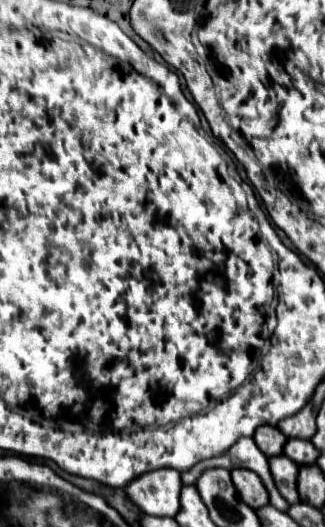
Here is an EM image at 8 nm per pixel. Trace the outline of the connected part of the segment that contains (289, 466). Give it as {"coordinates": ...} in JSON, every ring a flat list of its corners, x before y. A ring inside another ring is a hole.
{"coordinates":[[286,455,270,457,270,471,276,483,276,489,288,503,298,503,298,491,296,491,296,477,298,477,298,465,288,459]]}

